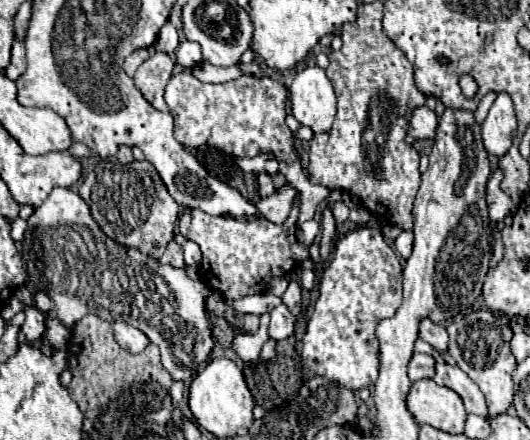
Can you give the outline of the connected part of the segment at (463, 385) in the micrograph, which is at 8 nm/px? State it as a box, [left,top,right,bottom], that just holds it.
[432,362,486,416]

